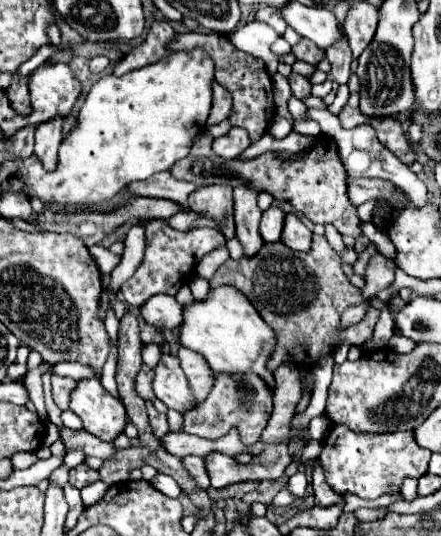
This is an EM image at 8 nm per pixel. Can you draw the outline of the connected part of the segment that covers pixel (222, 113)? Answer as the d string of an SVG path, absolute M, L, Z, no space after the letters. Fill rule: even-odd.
M213 80L213 106L211 106L211 114L209 114L209 126L211 124L219 124L221 120L225 120L231 112L231 94Z

